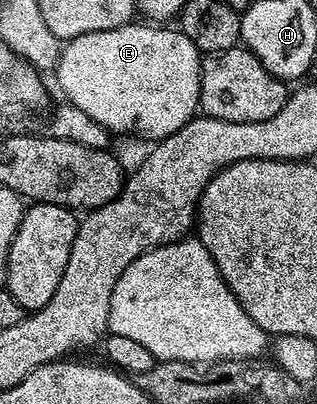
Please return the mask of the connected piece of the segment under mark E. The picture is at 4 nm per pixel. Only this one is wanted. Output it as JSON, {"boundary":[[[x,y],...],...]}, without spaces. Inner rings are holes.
{"boundary":[[[161,24],[137,25],[120,26],[103,32],[87,32],[83,36],[68,39],[62,45],[61,58],[56,64],[55,75],[57,74],[57,82],[61,85],[62,92],[65,93],[64,101],[70,106],[79,108],[79,112],[87,112],[87,116],[91,116],[91,120],[95,120],[95,124],[103,124],[103,128],[114,135],[134,134],[137,138],[160,140],[179,132],[179,128],[183,128],[183,124],[187,124],[198,113],[201,100],[201,60],[203,55],[195,48],[195,44],[191,44],[191,40],[187,40],[187,36],[179,28],[164,30],[166,27]]]}

